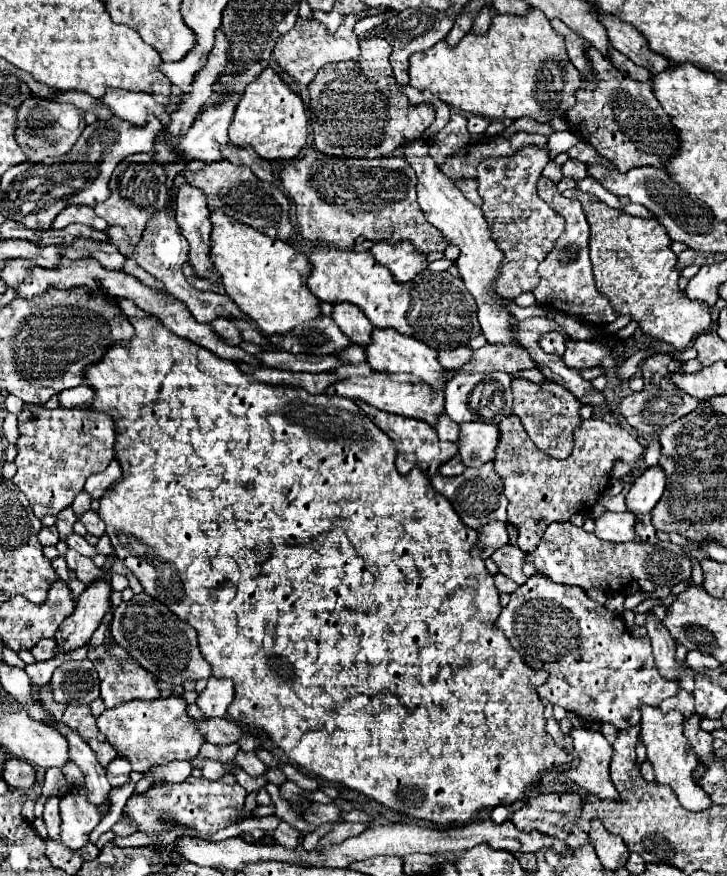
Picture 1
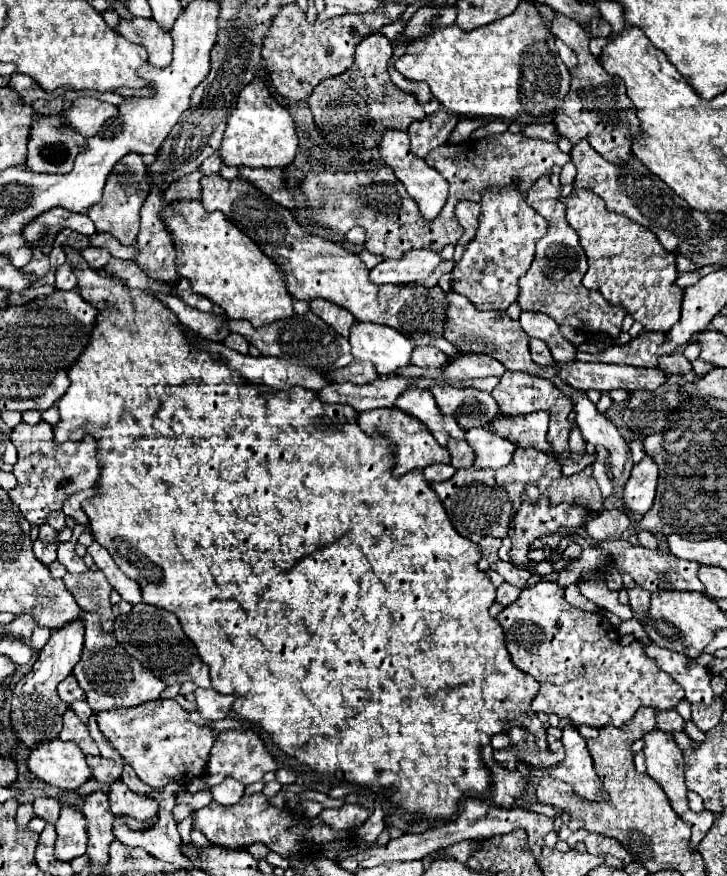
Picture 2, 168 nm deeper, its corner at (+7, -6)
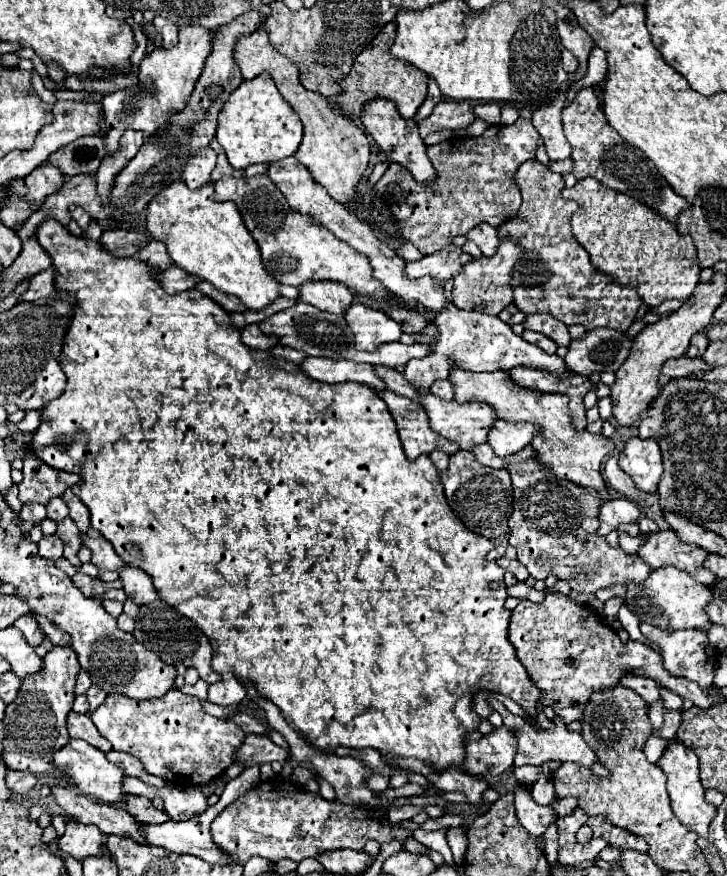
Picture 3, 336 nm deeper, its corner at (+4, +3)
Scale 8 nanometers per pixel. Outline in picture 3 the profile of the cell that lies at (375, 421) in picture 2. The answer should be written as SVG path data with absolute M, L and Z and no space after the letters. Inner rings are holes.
M381 391L379 397L387 403L399 431L399 439L403 451L409 461L415 461L421 453L431 453L439 447L441 437L429 427L427 413L423 411L421 403L411 399L403 399L393 391Z

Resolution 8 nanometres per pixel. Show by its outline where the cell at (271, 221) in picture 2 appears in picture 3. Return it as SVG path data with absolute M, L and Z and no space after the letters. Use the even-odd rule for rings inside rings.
M269 175L255 177L223 177L215 185L217 201L233 201L259 245L263 265L267 273L285 285L299 287L307 281L339 281L363 295L375 295L375 299L393 297L373 275L367 257L353 247L337 239L327 227L315 223L309 215L301 215L291 209L285 195L269 179Z

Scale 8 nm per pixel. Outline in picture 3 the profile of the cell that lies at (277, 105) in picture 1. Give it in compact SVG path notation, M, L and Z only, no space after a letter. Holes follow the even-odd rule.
M263 73L251 81L243 81L235 93L231 93L229 101L219 113L215 137L225 149L231 167L241 171L253 163L273 163L295 155L301 145L303 127L297 113L293 113L289 103L277 91L271 77Z

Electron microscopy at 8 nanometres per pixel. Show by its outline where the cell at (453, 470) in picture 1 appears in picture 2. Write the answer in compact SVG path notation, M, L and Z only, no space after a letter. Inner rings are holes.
M432 464L424 470L424 478L426 482L444 482L450 480L456 474L456 468L452 464Z

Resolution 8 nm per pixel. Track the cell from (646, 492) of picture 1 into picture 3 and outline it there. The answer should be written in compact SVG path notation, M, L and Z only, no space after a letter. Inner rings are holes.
M631 437L619 457L619 467L633 479L641 491L657 491L659 479L663 475L661 451L655 439Z

